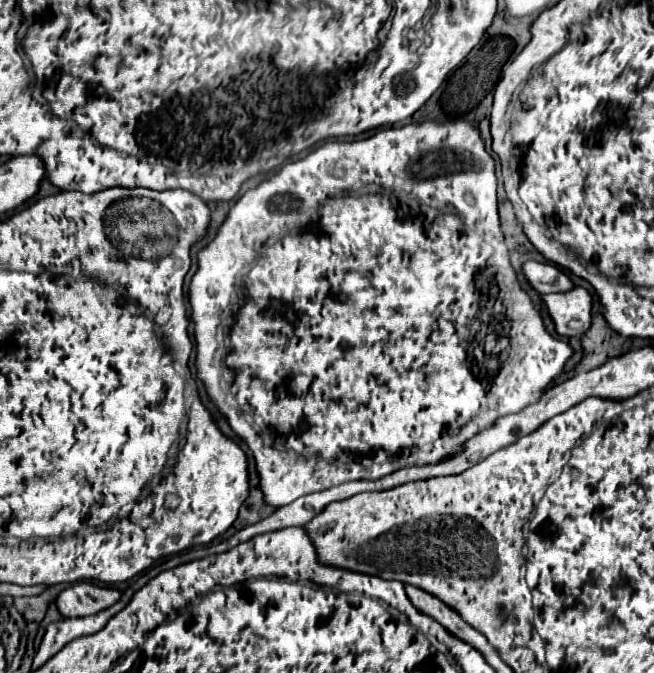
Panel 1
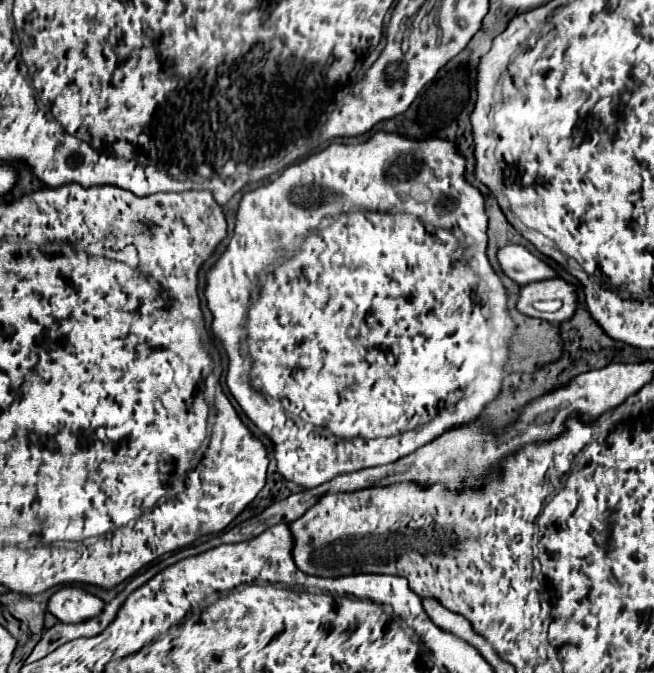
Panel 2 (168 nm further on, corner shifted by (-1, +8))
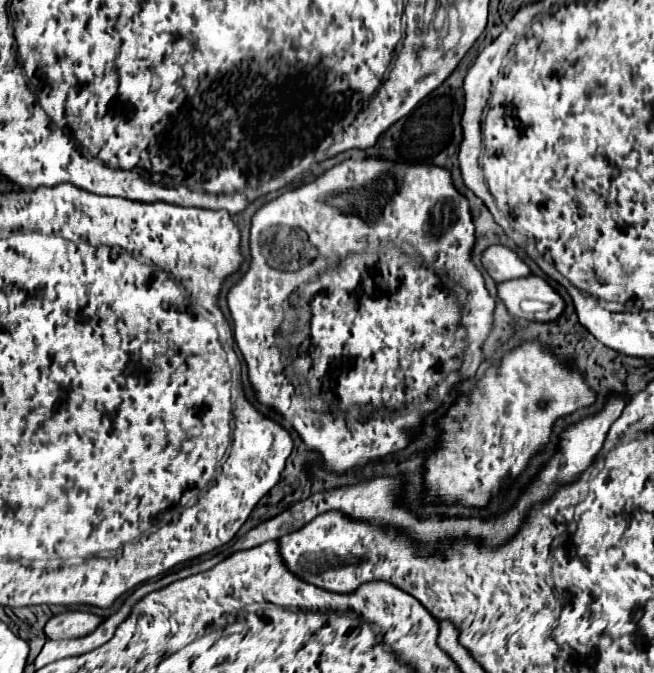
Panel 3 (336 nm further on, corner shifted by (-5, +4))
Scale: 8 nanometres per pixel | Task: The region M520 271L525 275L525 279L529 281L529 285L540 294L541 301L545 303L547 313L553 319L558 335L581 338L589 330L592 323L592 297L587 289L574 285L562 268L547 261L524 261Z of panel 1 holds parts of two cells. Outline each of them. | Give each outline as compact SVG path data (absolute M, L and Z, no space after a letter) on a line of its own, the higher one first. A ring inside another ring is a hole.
M524 261L520 271L529 281L529 285L540 294L562 293L574 289L571 278L565 274L562 268L554 263L540 261Z
M574 286L570 291L540 296L553 319L558 335L582 337L592 323L592 297L587 289Z

